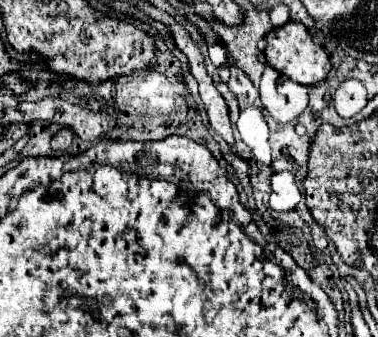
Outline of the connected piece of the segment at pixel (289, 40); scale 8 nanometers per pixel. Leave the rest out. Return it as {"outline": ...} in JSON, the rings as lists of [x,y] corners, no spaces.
{"outline":[[[288,21],[286,25],[276,27],[276,29],[272,29],[266,35],[264,55],[266,55],[266,61],[276,71],[280,71],[282,75],[290,77],[292,81],[296,81],[300,85],[322,83],[326,79],[326,75],[330,73],[330,69],[332,69],[330,55],[324,51],[324,47],[318,45],[318,43],[314,43],[314,35],[306,29],[306,25],[294,23],[294,21]]]}

